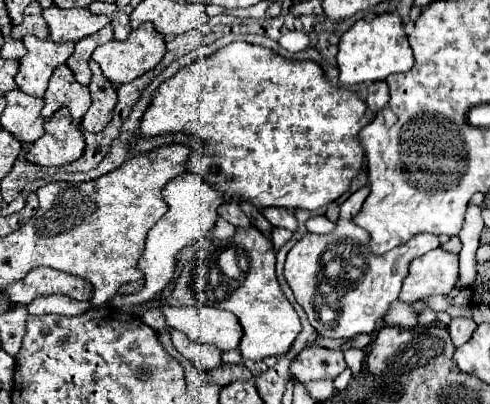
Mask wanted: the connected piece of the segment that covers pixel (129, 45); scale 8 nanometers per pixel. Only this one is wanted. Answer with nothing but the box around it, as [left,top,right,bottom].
[91,22,165,84]

